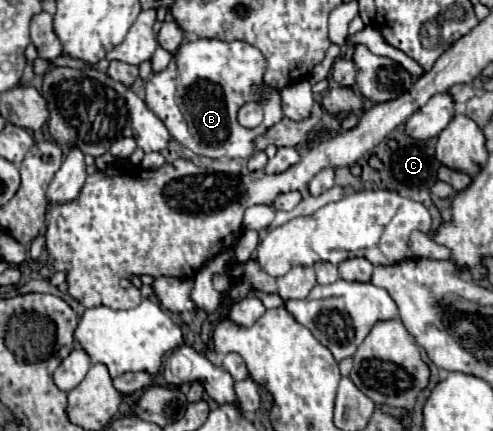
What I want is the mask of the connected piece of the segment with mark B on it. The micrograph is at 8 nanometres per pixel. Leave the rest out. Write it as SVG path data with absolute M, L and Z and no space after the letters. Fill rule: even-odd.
M205 38L185 42L179 46L177 54L173 54L171 64L147 80L145 104L163 120L179 144L196 154L203 154L209 170L241 174L246 168L247 158L255 150L253 138L283 118L279 92L263 82L265 66L267 64L261 50L247 42L223 42ZM247 102L267 102L267 116L255 130L247 130L237 122L237 110ZM179 108L183 108L183 114ZM183 116L187 116L187 122ZM187 124L191 124L191 132Z

